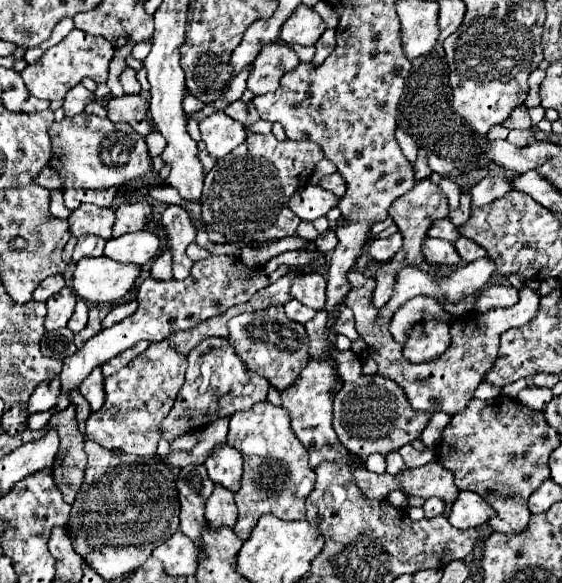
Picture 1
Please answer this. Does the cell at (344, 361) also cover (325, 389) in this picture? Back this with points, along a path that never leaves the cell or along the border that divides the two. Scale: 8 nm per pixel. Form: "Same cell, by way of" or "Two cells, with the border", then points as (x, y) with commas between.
Two cells, with the border (329, 357), (343, 378), (343, 387), (336, 394), (333, 405), (333, 429), (343, 447), (350, 451), (350, 454)

